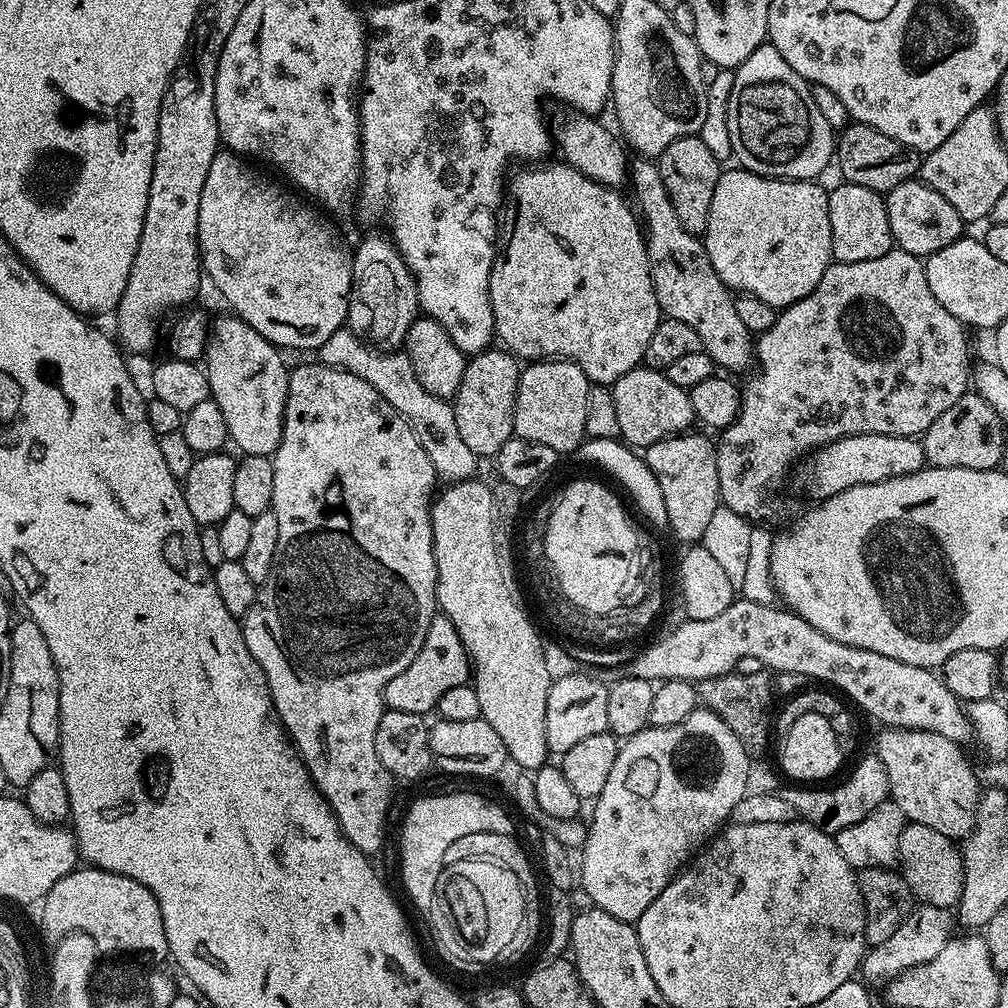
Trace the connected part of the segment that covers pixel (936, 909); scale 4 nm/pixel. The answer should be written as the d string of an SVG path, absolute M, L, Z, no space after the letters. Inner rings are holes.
M920 902L915 905L896 925L892 933L885 940L880 940L872 949L865 951L862 956L862 976L869 985L887 985L888 981L894 979L898 974L910 970L914 966L922 966L930 962L941 952L942 946L950 939L948 932L948 916L939 904Z

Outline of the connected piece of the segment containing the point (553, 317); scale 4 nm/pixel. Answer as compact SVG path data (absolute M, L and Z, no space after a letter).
M557 162L549 168L544 166L528 166L525 172L520 172L516 177L509 179L506 184L506 212L508 208L508 241L504 248L499 249L498 255L492 261L490 270L490 306L494 314L495 335L499 343L513 356L524 362L537 360L572 360L586 374L586 378L596 386L611 386L616 383L622 374L641 367L646 346L658 330L662 313L660 303L654 294L652 275L650 274L650 262L648 261L648 246L645 233L642 231L641 221L634 211L633 205L628 204L620 197L621 193L615 188L608 188L605 184L594 182L586 178L578 170L574 170L568 164Z

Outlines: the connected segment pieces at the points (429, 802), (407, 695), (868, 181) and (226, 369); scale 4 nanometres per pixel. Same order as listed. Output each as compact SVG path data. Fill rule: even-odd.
M444 792L441 796L424 796L408 808L400 828L400 880L408 896L425 910L436 898L436 883L446 863L446 850L465 834L501 832L513 835L512 820L500 804L476 792Z
M442 614L433 616L426 630L426 638L422 638L422 650L414 654L414 662L402 670L384 687L384 702L388 708L406 710L410 714L424 716L435 709L436 704L446 694L446 690L454 690L454 686L462 686L470 680L470 661L468 651L464 649L462 638L454 630L450 618Z
M855 122L849 123L839 133L834 144L834 160L840 164L845 181L881 194L887 194L894 190L894 186L902 186L902 182L913 179L920 171L921 159L921 153L870 126Z
M235 314L211 321L206 353L210 398L218 402L226 418L229 441L241 448L244 456L273 457L284 429L284 407L288 397L289 365L284 365L281 349L271 344L254 326Z

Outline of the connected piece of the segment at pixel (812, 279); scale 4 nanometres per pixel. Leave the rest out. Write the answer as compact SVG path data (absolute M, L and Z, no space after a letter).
M739 166L721 171L718 178L718 186L714 186L714 202L710 202L710 222L706 226L703 237L704 249L710 258L710 266L714 266L718 278L733 293L753 296L766 302L775 310L783 310L790 307L794 302L806 298L822 282L822 274L826 274L828 265L833 263L832 239L830 238L830 206L828 205L828 193L824 192L822 186L811 180L778 180L771 176L759 176L753 172L745 172Z

